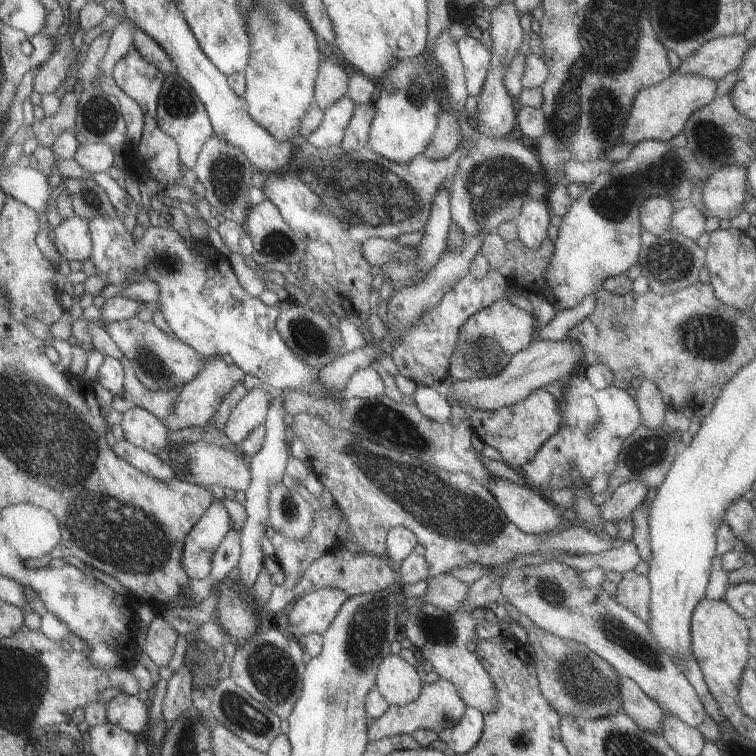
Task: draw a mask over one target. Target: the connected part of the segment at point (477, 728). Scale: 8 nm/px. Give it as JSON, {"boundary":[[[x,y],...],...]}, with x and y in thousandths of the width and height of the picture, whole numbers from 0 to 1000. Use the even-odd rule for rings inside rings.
{"boundary":[[[618,934],[608,955],[601,963],[583,966],[579,970],[581,978],[602,996],[615,999],[635,979],[640,954],[640,946],[634,939]]]}

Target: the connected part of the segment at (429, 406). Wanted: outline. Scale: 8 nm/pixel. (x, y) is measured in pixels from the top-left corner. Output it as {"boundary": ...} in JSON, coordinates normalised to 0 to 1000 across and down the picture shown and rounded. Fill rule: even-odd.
{"boundary":[[[552,509],[549,519],[541,528],[549,536],[548,538],[573,557],[590,560],[597,553],[597,536],[593,533],[593,528],[573,511]]]}

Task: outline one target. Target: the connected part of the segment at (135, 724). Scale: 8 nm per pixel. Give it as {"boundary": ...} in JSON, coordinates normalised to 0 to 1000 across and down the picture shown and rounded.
{"boundary":[[[159,915],[143,933],[143,954],[164,962],[164,966],[185,971],[200,958],[198,929],[188,929],[183,921]]]}

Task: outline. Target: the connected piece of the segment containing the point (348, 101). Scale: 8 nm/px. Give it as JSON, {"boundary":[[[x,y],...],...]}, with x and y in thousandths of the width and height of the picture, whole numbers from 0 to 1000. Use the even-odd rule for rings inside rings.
{"boundary":[[[460,127],[438,138],[430,146],[423,167],[406,181],[406,188],[418,196],[437,196],[448,192],[471,142],[472,138]]]}

